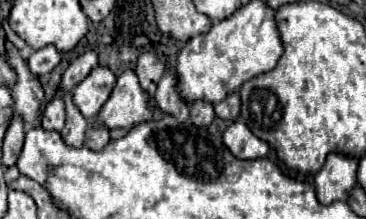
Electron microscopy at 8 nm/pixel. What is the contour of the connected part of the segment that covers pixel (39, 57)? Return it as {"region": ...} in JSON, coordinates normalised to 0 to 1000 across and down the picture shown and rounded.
{"region":[[[131,205],[131,215],[115,215],[104,233],[93,233],[77,269],[71,269],[77,306],[87,333],[98,342],[120,342],[120,333],[137,333],[158,288],[164,288],[164,233],[153,233],[153,215]]]}

